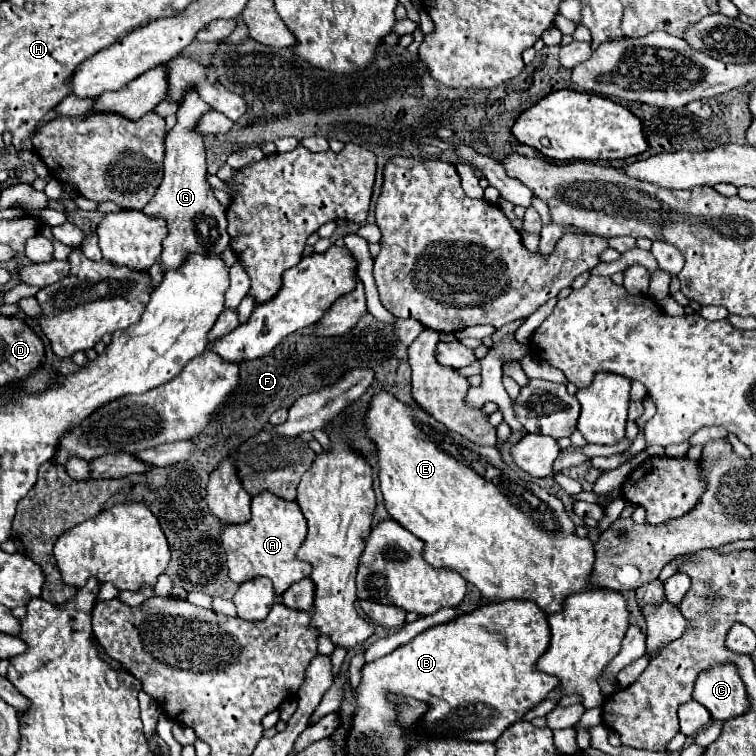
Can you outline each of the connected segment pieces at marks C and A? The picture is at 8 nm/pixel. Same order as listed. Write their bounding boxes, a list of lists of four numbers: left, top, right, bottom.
[[692,663,748,719],[222,493,312,595]]

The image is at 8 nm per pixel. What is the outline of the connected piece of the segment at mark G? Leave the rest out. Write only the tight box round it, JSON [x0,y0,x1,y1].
[142,87,230,271]

